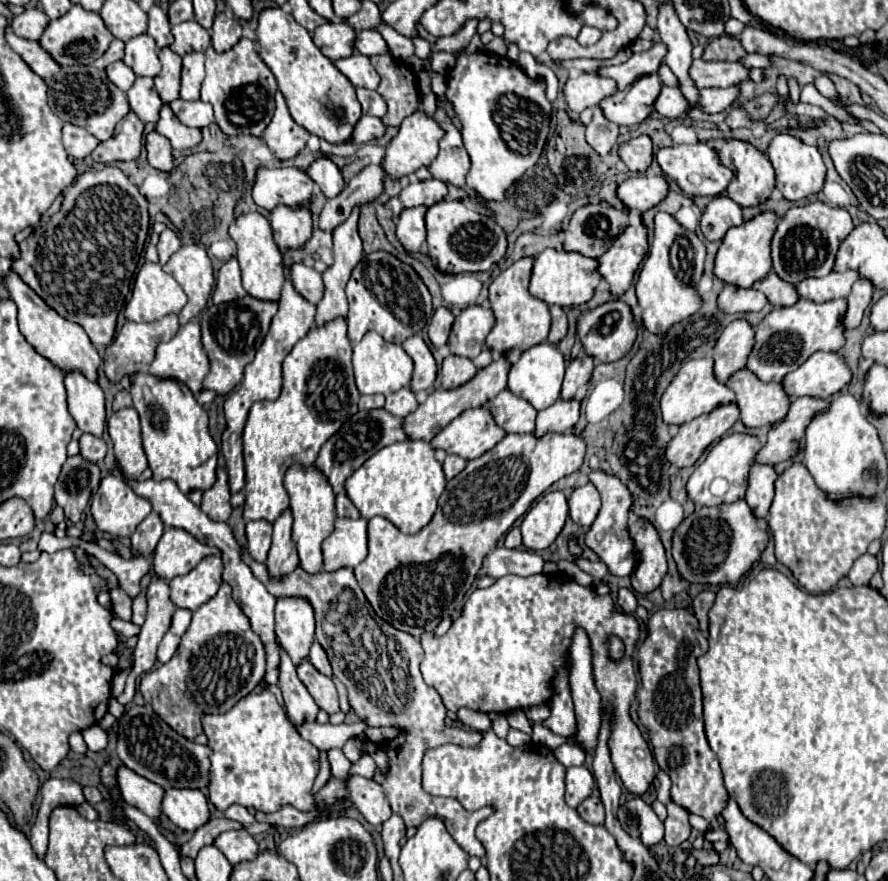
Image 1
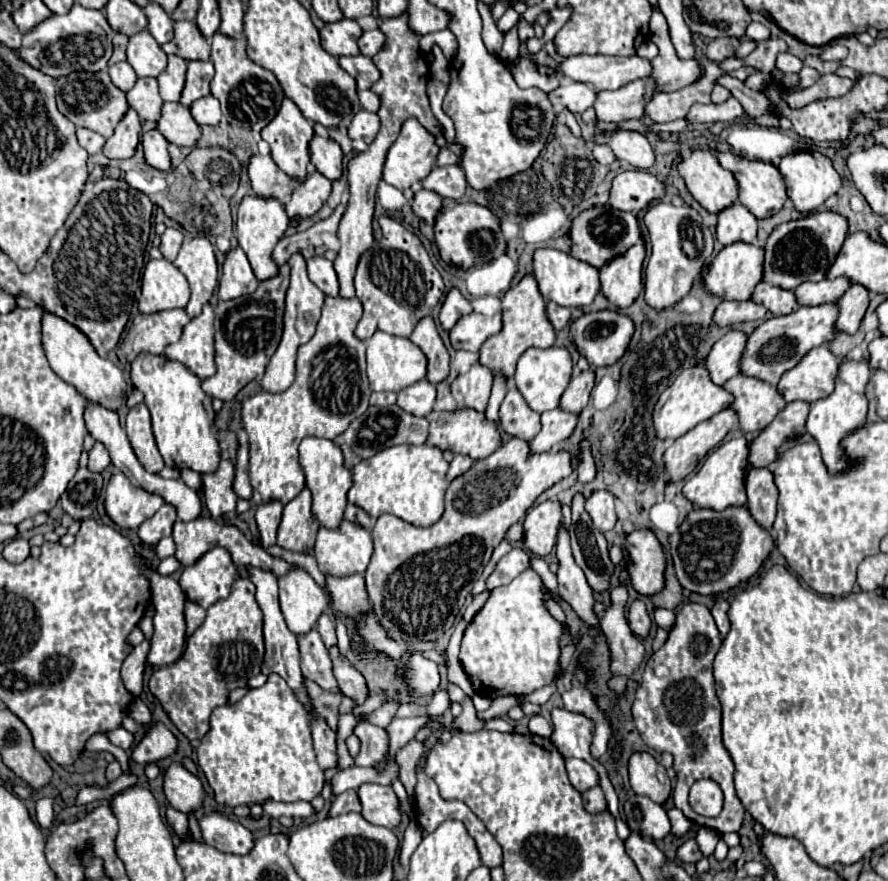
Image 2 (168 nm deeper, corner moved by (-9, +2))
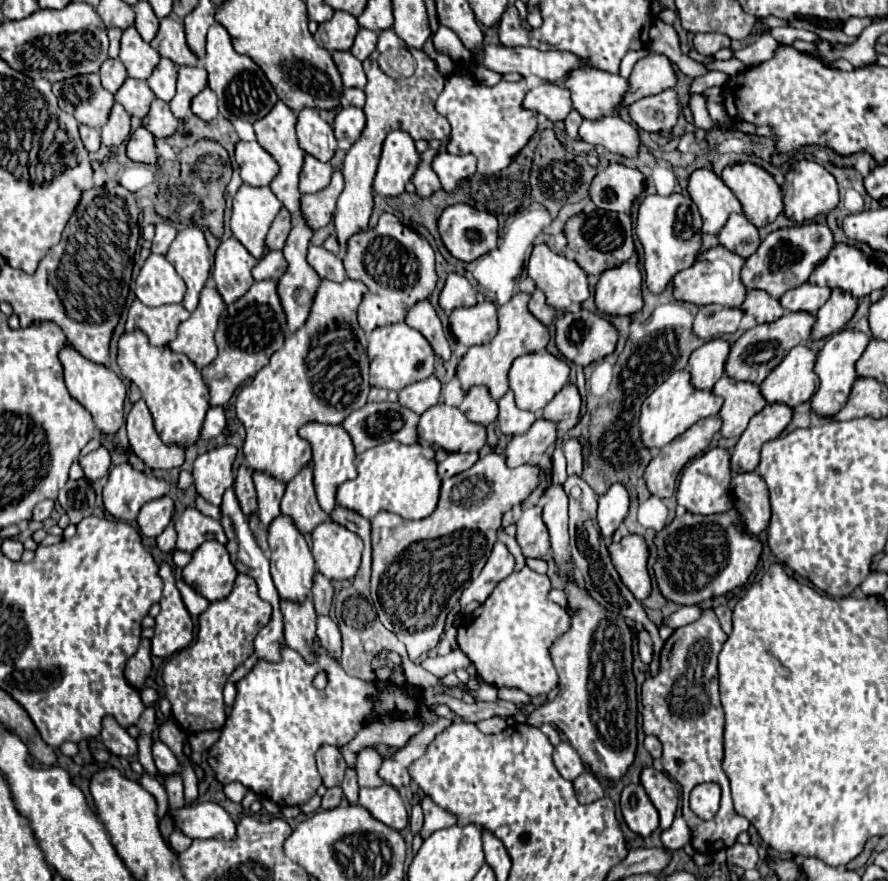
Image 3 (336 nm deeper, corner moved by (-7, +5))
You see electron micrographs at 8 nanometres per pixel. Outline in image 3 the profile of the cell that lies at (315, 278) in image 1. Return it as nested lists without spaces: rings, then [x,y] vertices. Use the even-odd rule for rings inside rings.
[[[309,245],[307,261],[317,271],[317,275],[323,277],[323,279],[335,279],[337,283],[341,283],[347,277],[345,271],[343,271],[341,259],[337,255],[333,255],[331,251],[327,251],[325,247]]]

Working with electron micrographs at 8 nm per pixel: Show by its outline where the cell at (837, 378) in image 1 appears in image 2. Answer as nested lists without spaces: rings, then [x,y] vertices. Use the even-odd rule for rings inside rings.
[[[819,346],[817,350],[811,350],[793,370],[785,372],[777,388],[787,402],[817,402],[835,390],[837,374],[839,358],[827,346]]]

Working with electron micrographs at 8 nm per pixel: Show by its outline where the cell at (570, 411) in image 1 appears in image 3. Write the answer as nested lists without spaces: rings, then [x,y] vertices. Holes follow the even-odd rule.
[[[537,419],[523,435],[515,435],[505,447],[507,467],[519,467],[535,453],[545,453],[557,439],[557,425],[547,419]]]

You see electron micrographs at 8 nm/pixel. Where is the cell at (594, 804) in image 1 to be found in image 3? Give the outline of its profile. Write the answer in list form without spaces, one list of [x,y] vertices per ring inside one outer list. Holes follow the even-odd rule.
[[[583,771],[573,781],[573,787],[575,787],[579,803],[593,803],[593,801],[603,797],[603,787],[601,787],[599,779],[593,773],[589,773],[589,771]]]

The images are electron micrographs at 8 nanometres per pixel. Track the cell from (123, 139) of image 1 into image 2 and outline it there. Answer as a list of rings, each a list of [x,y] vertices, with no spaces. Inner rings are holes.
[[[129,110],[125,118],[117,124],[115,134],[107,138],[103,154],[107,158],[121,158],[121,160],[131,158],[137,150],[139,136],[141,136],[141,120],[135,110]]]

